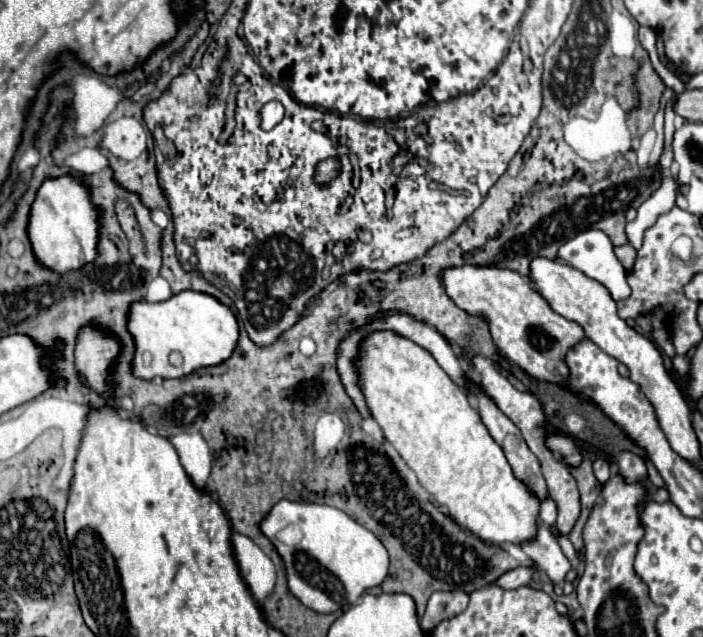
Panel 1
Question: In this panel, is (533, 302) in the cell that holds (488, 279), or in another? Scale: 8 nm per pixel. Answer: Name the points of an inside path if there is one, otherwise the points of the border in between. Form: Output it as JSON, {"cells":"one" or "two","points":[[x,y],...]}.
{"cells":"one","points":[[522,298]]}

